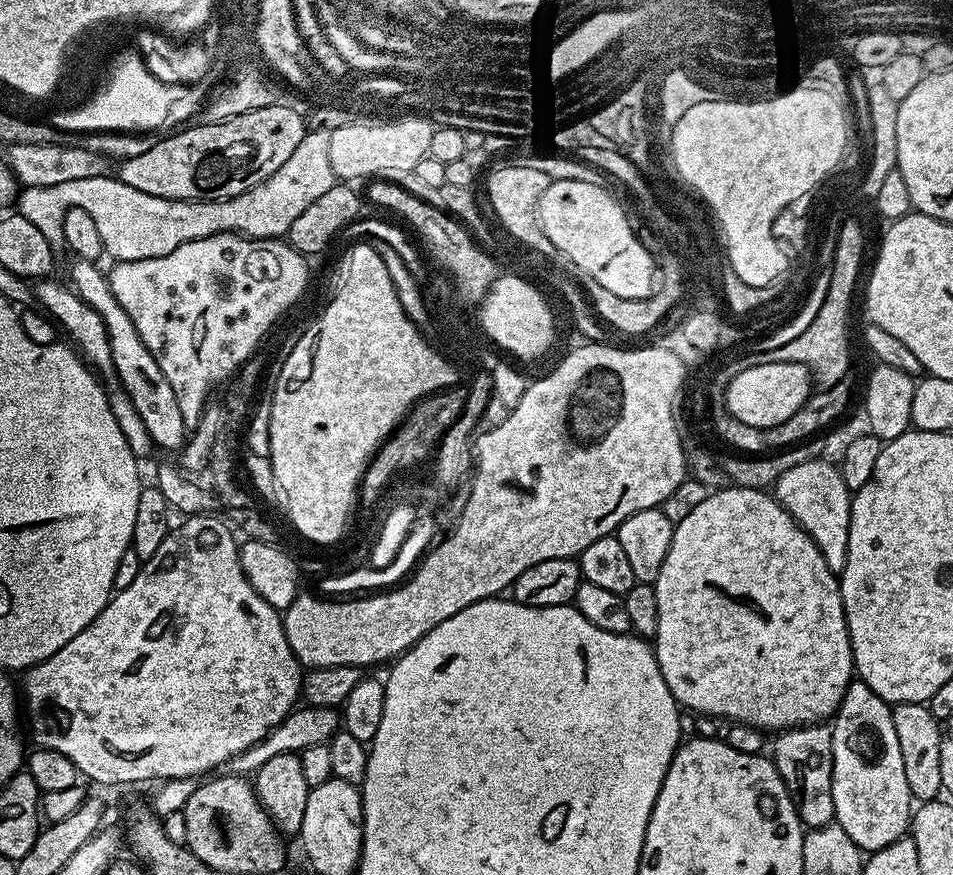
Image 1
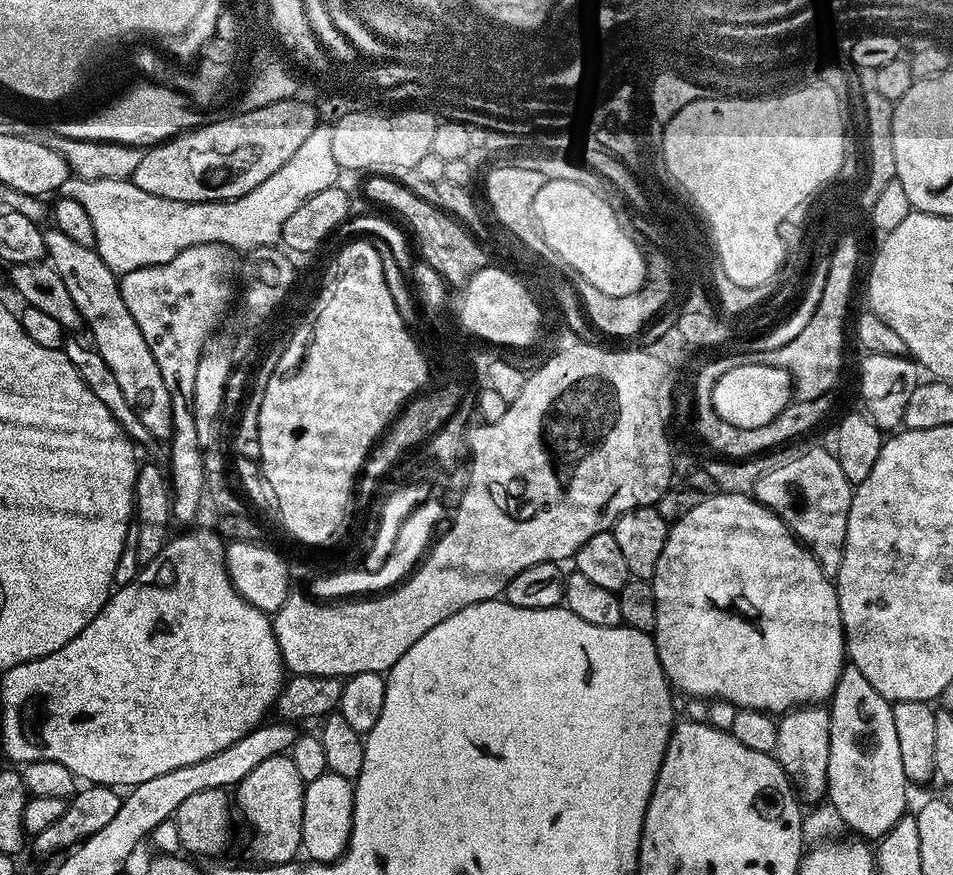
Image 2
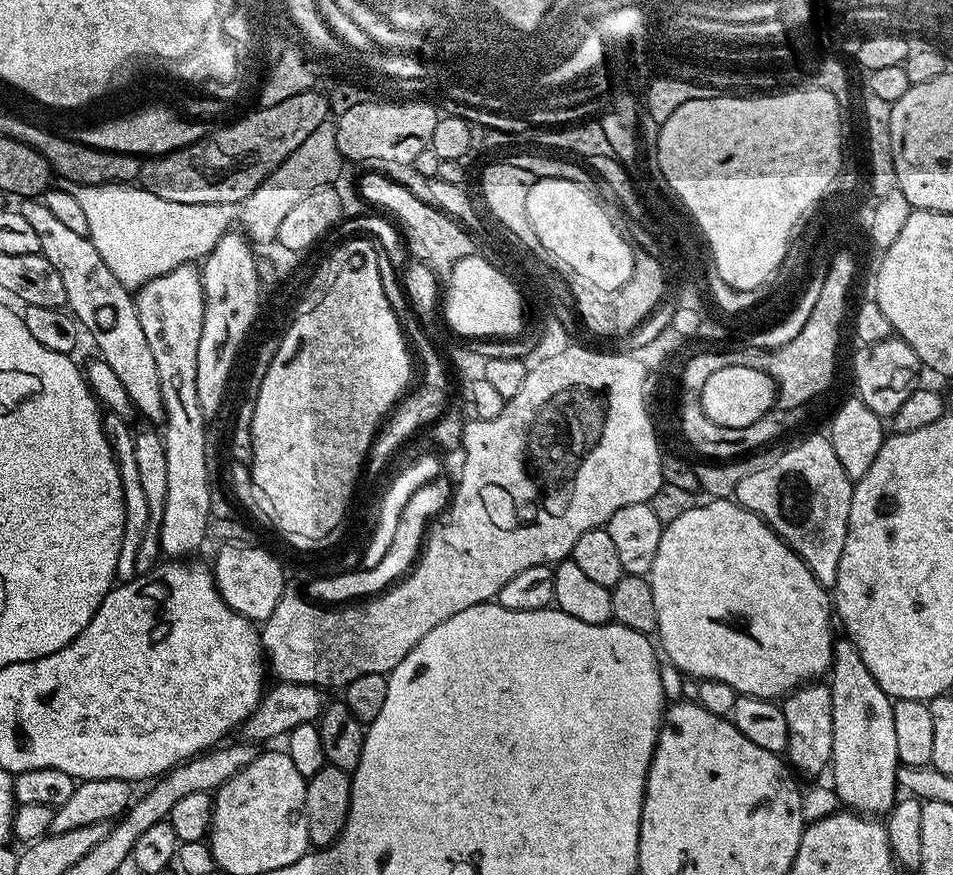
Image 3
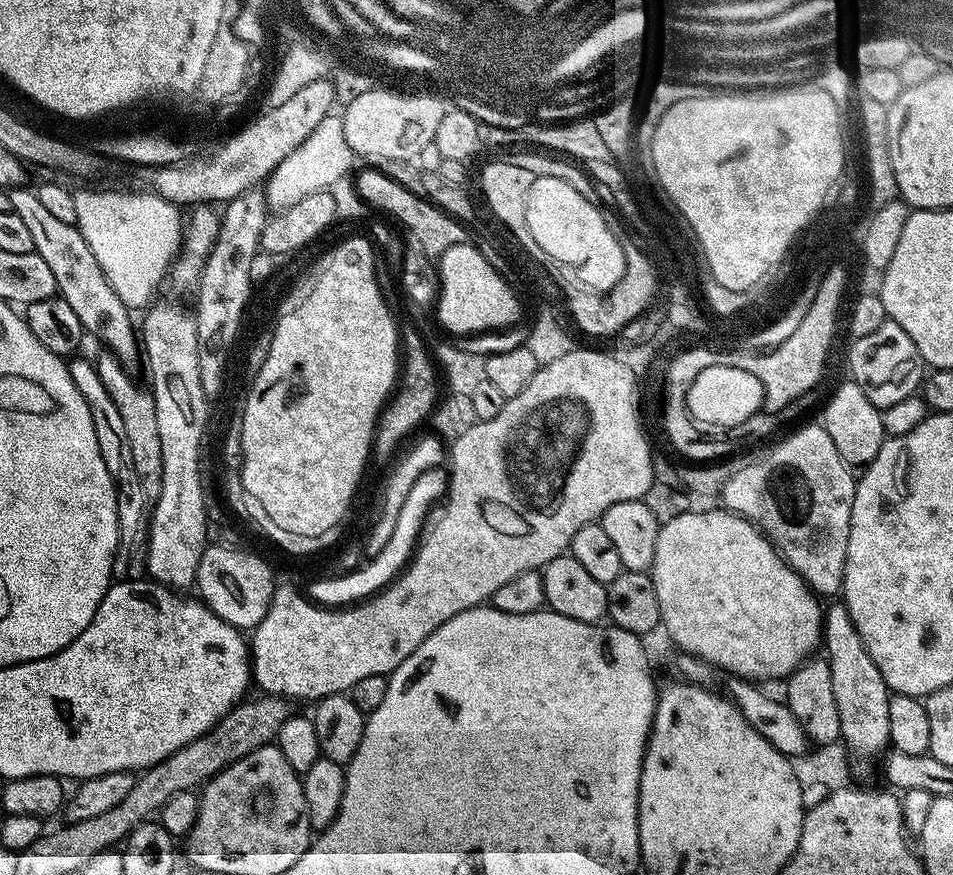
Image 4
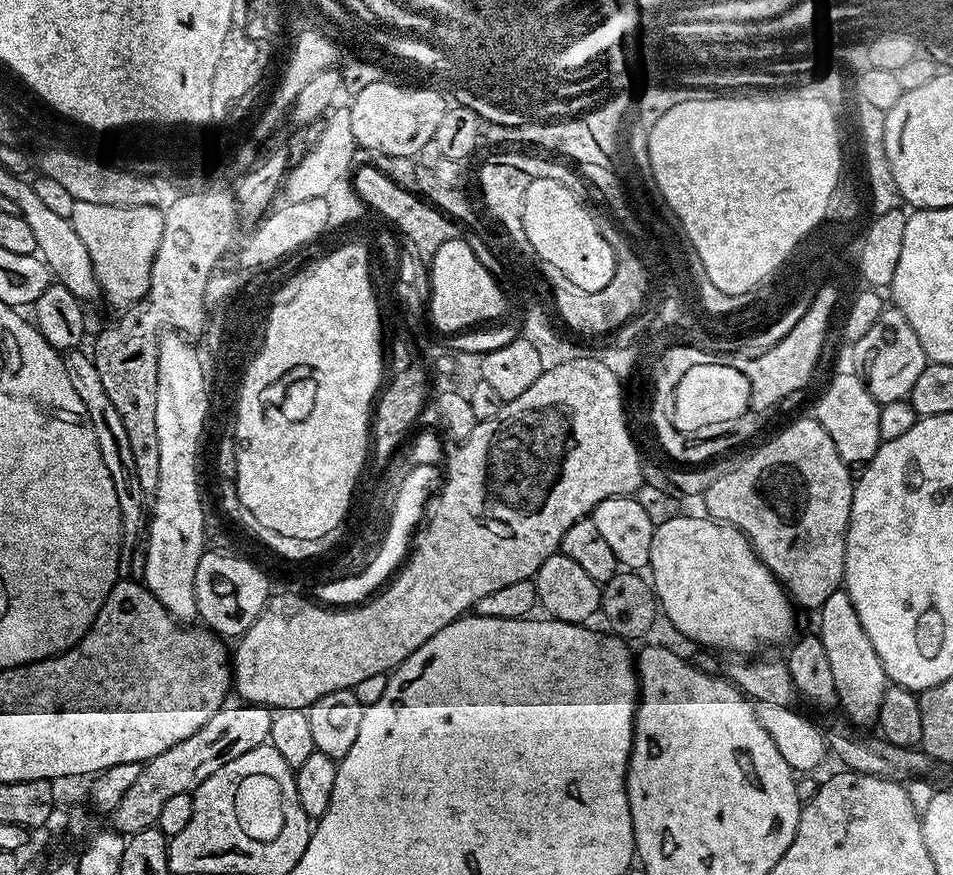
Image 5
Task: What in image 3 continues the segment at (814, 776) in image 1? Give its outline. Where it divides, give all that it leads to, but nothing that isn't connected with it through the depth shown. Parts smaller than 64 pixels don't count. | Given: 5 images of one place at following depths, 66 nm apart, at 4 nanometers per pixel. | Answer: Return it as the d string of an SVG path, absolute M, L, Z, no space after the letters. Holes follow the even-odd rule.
M809 682L783 697L782 707L788 731L786 760L797 773L816 776L829 767L834 750L834 714L832 713L832 690L827 683Z

